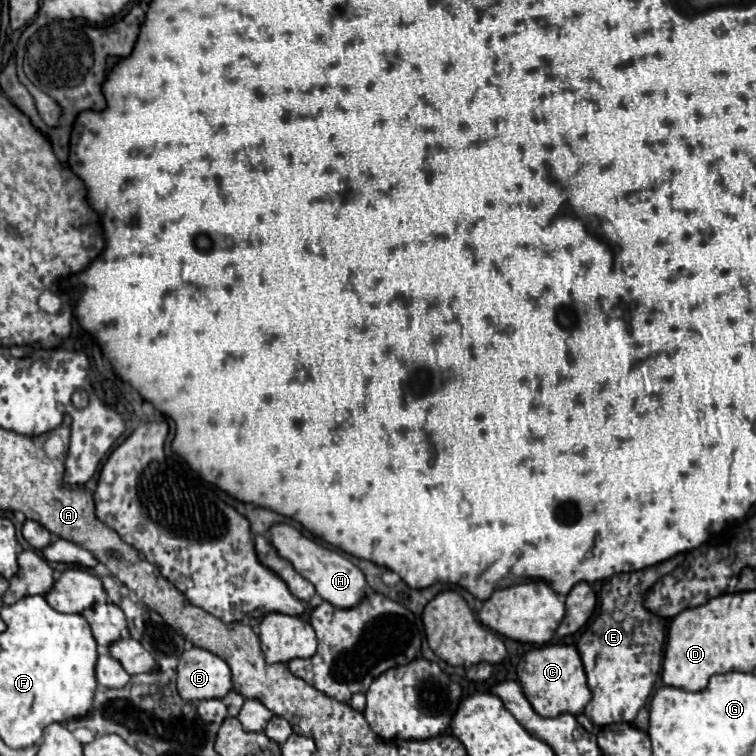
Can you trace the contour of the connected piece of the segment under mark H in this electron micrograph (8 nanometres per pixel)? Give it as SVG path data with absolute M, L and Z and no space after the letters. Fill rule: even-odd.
M274 523L270 527L270 543L276 547L278 555L286 561L292 563L292 567L304 577L308 579L314 587L316 587L316 593L332 603L334 607L340 607L340 609L348 609L348 607L354 607L360 603L360 599L366 595L366 579L364 579L364 573L350 561L346 559L344 555L332 551L332 549L326 549L322 547L320 543L304 537L298 529L294 529L292 525L286 525L286 523Z

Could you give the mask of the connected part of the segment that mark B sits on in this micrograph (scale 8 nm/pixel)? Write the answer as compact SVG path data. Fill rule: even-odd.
M192 647L178 659L178 695L184 701L222 699L232 689L230 667L214 653Z

